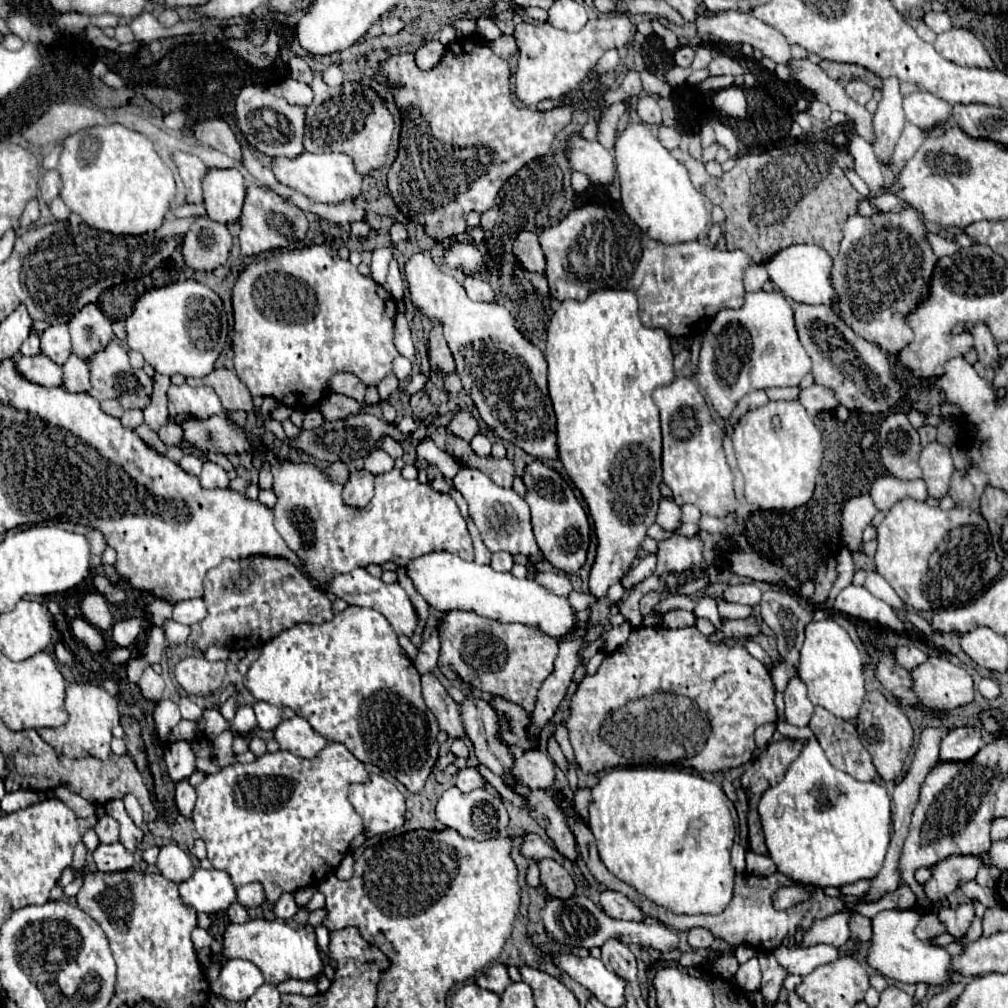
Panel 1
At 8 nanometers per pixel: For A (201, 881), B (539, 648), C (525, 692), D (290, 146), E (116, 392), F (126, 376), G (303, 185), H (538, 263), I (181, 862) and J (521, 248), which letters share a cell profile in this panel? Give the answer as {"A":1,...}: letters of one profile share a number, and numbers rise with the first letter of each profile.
{"A":1,"B":2,"C":2,"D":3,"E":4,"F":4,"G":5,"H":6,"I":7,"J":6}

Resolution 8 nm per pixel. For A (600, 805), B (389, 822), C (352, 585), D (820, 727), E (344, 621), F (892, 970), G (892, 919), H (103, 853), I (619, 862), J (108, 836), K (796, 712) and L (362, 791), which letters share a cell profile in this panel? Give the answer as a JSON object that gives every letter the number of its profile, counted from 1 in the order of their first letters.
{"A":1,"B":2,"C":3,"D":4,"E":5,"F":6,"G":6,"H":7,"I":1,"J":8,"K":9,"L":2}

